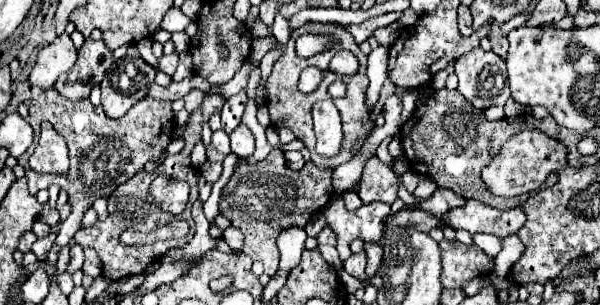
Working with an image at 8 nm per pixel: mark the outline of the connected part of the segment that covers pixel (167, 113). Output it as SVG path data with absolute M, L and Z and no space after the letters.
M55 88L43 92L39 98L31 100L27 122L33 126L33 142L38 141L43 120L49 120L53 124L53 128L57 128L57 132L67 140L69 158L71 158L69 172L67 174L39 174L39 172L31 170L28 160L33 144L17 161L25 169L25 178L29 182L31 194L37 194L41 188L49 188L51 182L59 184L63 190L67 190L67 194L71 198L71 216L61 224L57 240L55 240L53 248L47 252L45 262L41 262L41 268L57 264L57 254L65 244L69 244L73 234L79 230L85 208L89 204L93 204L97 198L109 196L119 184L129 180L135 172L143 170L143 164L149 158L159 156L161 150L171 142L169 134L173 128L171 102L145 96L145 100L139 100L125 116L121 116L117 120L109 120L109 116L105 116L101 106L93 106L89 100L69 102Z

